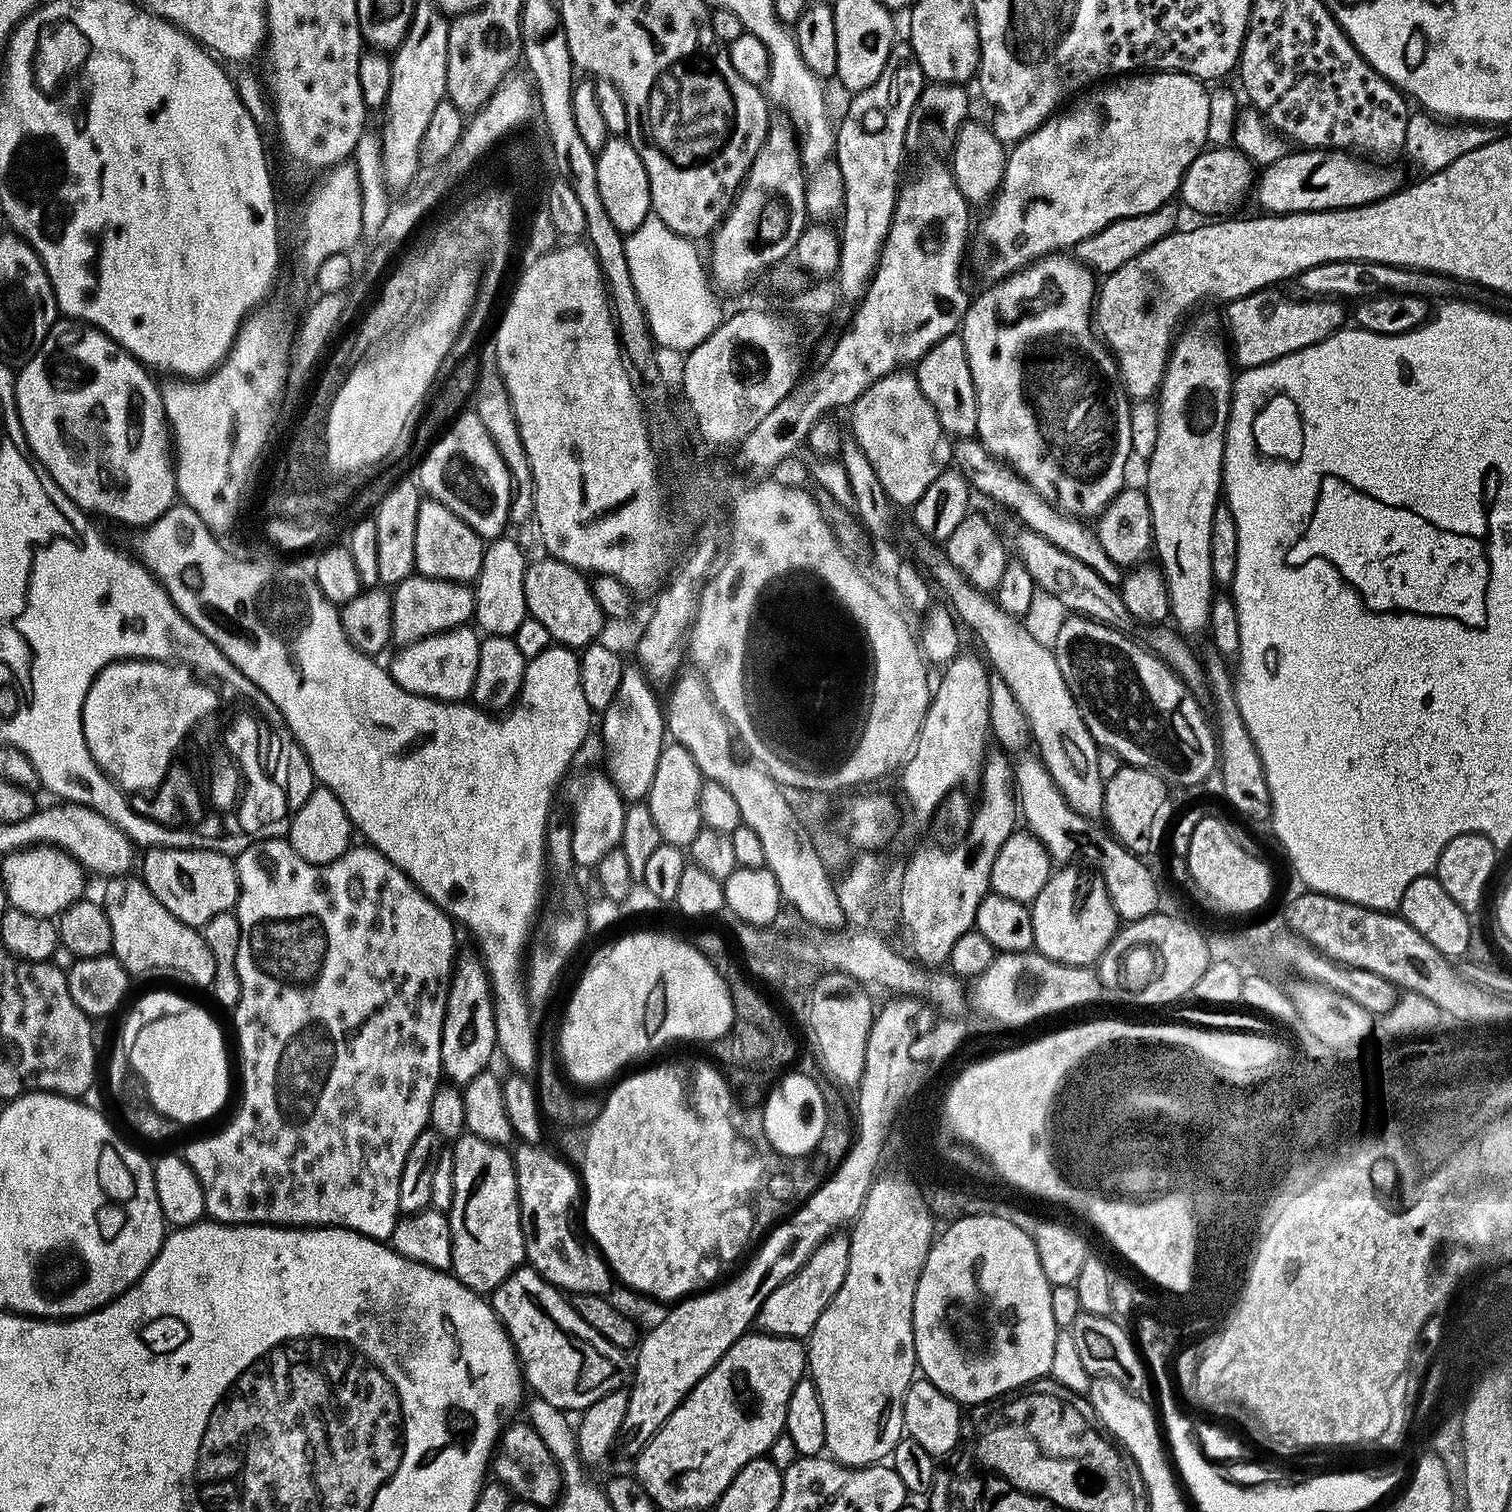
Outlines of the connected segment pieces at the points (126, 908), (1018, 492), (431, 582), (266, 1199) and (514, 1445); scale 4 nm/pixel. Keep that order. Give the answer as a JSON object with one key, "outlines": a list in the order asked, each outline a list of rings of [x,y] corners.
{"outlines":[[[[139,875],[114,876],[104,888],[104,913],[110,918],[112,935],[111,955],[130,974],[148,972],[151,968],[165,968],[168,972],[177,972],[188,980],[193,980],[204,990],[211,989],[214,982],[214,954],[206,946],[203,935],[186,922],[174,918],[154,894],[144,885]]],[[[957,437],[953,443],[953,463],[969,482],[969,485],[992,498],[996,503],[1012,510],[1020,524],[1046,538],[1064,553],[1085,562],[1099,577],[1111,585],[1117,585],[1122,578],[1122,568],[1114,563],[1100,544],[1095,531],[1077,517],[1065,515],[1055,505],[1042,498],[1025,479],[1013,471],[1004,461],[991,456],[977,437]]],[[[413,574],[400,584],[395,585],[390,592],[392,598],[392,639],[396,646],[413,644],[427,636],[436,636],[439,632],[451,632],[454,628],[463,628],[475,617],[476,593],[468,584],[458,584],[455,580],[435,580],[429,576]]],[[[257,839],[252,842],[246,850],[242,850],[239,856],[235,857],[236,873],[240,883],[240,896],[236,900],[234,909],[238,918],[238,926],[242,930],[242,938],[238,942],[238,978],[240,979],[240,997],[234,1009],[236,1015],[236,1040],[240,1043],[240,1072],[244,1075],[244,1097],[240,1100],[240,1105],[236,1108],[236,1113],[232,1116],[232,1121],[225,1126],[221,1132],[216,1132],[213,1136],[204,1136],[201,1140],[192,1140],[182,1149],[184,1160],[194,1170],[198,1182],[202,1186],[204,1195],[205,1213],[217,1224],[267,1224],[269,1226],[331,1226],[333,1228],[349,1228],[352,1232],[357,1232],[363,1236],[368,1236],[372,1240],[388,1242],[392,1239],[392,1232],[396,1228],[396,1221],[401,1215],[398,1204],[398,1188],[401,1181],[402,1168],[406,1163],[406,1156],[410,1152],[411,1146],[418,1139],[418,1134],[422,1134],[424,1129],[429,1127],[430,1102],[434,1102],[434,1094],[442,1084],[442,1022],[446,1018],[446,998],[450,990],[452,981],[452,970],[456,966],[458,951],[456,952],[456,932],[457,925],[452,917],[446,915],[438,905],[430,902],[426,894],[422,894],[416,889],[416,885],[398,866],[394,866],[371,846],[364,848],[349,847],[329,864],[311,864],[302,858],[288,844],[287,839]]],[[[516,1423],[507,1425],[497,1440],[490,1459],[491,1475],[523,1503],[551,1507],[559,1499],[563,1487],[560,1467],[535,1427]]]]}

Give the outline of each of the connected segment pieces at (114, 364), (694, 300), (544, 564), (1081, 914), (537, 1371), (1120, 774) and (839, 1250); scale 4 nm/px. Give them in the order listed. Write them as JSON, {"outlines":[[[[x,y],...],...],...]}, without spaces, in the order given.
{"outlines":[[[[87,326],[61,327],[59,331],[48,337],[30,359],[22,365],[16,376],[16,413],[20,419],[22,430],[26,434],[28,451],[36,461],[48,471],[50,478],[58,482],[58,486],[72,499],[81,510],[89,514],[97,512],[108,520],[117,520],[120,524],[140,524],[147,526],[171,508],[177,499],[176,469],[174,467],[174,444],[170,439],[168,417],[164,414],[164,403],[160,397],[160,388],[148,375],[149,369],[136,360],[122,346],[118,346],[104,332]]],[[[654,214],[624,236],[626,266],[630,266],[630,279],[644,307],[653,343],[679,354],[686,354],[701,345],[714,330],[718,330],[722,319],[717,293],[710,283],[705,261],[704,264],[700,261],[696,248],[693,241],[670,230],[670,226]]],[[[543,558],[533,559],[526,570],[524,589],[529,617],[550,630],[557,645],[583,650],[597,639],[604,628],[606,617],[592,593],[589,577],[581,569],[571,568],[566,562]]],[[[1080,866],[1053,871],[1030,907],[1035,951],[1060,964],[1095,965],[1118,931],[1118,917],[1106,886],[1095,872]]],[[[530,1265],[512,1271],[491,1293],[490,1303],[511,1338],[525,1383],[550,1407],[583,1412],[625,1385],[630,1374],[625,1351],[582,1320],[571,1301]]],[[[1131,766],[1117,767],[1104,785],[1102,816],[1105,821],[1108,819],[1107,831],[1120,841],[1123,848],[1128,848],[1141,858],[1147,857],[1147,852],[1154,851],[1160,839],[1166,836],[1166,825],[1169,823],[1168,792],[1169,785],[1150,770]]],[[[827,1238],[821,1241],[808,1261],[762,1302],[756,1319],[759,1331],[767,1332],[769,1336],[793,1338],[811,1336],[818,1318],[822,1318],[822,1310],[826,1310],[826,1306],[834,1298],[834,1294],[838,1294],[838,1290],[846,1278],[849,1262],[850,1246],[847,1239]]]]}

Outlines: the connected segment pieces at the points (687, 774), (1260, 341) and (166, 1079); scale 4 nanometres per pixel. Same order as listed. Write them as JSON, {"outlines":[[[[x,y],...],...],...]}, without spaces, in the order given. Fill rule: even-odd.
{"outlines":[[[[675,742],[665,743],[661,750],[661,757],[658,758],[653,784],[646,797],[650,815],[654,817],[663,843],[684,850],[690,842],[694,842],[694,834],[698,834],[698,830],[702,827],[698,810],[698,794],[704,781],[690,750]]],[[[1275,287],[1261,288],[1237,300],[1227,301],[1224,320],[1228,323],[1230,356],[1241,369],[1257,368],[1286,354],[1314,346],[1345,327],[1344,308],[1336,298],[1291,300]]],[[[148,992],[132,1008],[124,1024],[126,1055],[135,1079],[142,1085],[148,1100],[177,1125],[208,1120],[228,1100],[228,1048],[220,1024],[204,1008],[172,992]]]]}

